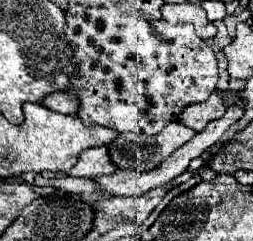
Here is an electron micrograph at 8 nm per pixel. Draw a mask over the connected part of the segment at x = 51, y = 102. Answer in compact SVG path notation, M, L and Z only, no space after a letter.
M52 93L48 97L44 97L44 105L48 109L54 109L58 113L64 113L64 115L76 115L78 113L78 107L80 107L80 101L74 93Z

